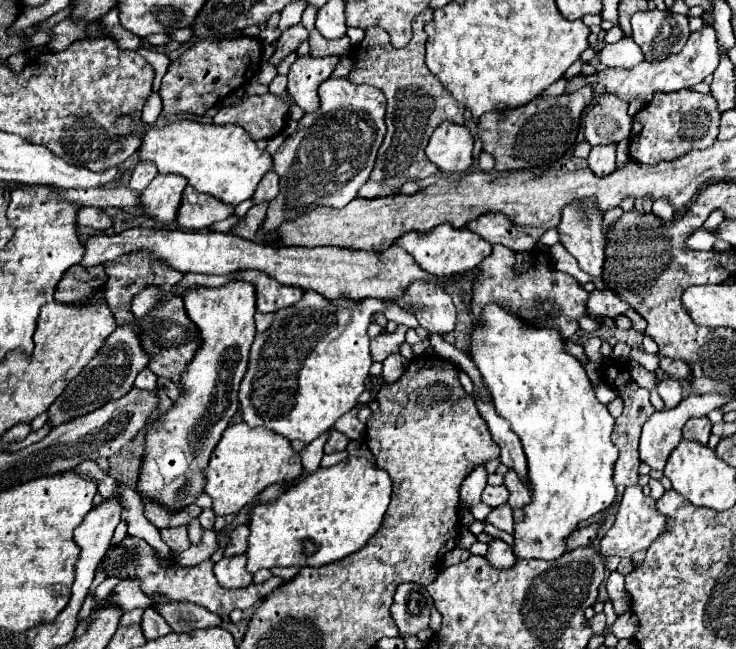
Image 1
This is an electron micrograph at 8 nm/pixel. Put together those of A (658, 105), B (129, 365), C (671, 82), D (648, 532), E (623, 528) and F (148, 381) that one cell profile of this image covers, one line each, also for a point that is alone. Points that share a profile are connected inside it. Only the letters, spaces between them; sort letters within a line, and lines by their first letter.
A
B
C
D E
F

